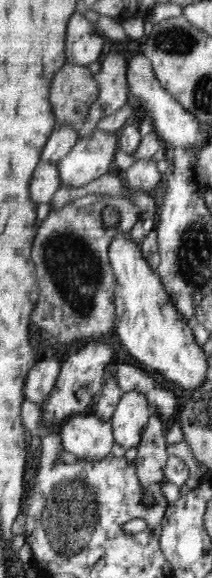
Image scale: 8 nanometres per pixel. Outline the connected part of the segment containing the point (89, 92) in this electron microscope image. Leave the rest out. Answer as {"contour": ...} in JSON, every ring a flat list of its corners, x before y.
{"contour":[[65,62,60,71,56,72,50,87,50,103,56,123,63,123,64,126,80,130,84,119,88,117,90,105,97,101,99,87,90,72,88,65,72,64]]}

